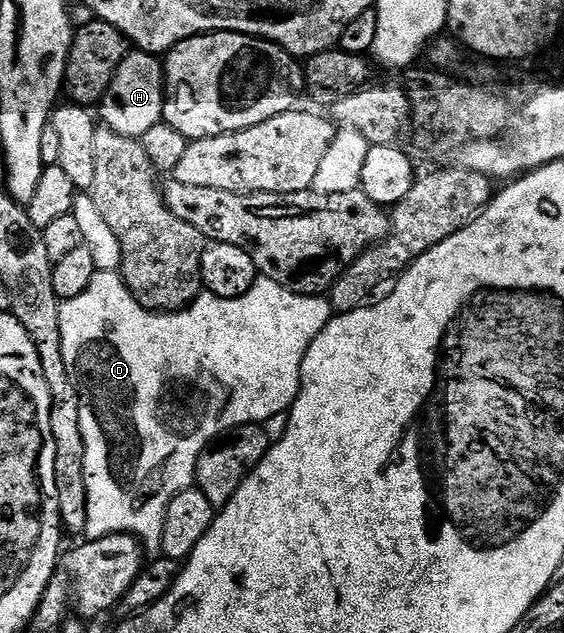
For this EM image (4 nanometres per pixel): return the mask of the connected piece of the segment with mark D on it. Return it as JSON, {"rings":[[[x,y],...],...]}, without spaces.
{"rings":[[[97,272],[90,286],[86,286],[86,290],[78,294],[78,298],[63,301],[60,305],[62,358],[66,358],[66,370],[78,392],[82,438],[86,442],[84,469],[88,495],[88,521],[84,536],[88,540],[97,540],[125,532],[127,536],[137,537],[149,553],[159,553],[166,510],[179,492],[193,487],[200,455],[207,450],[209,444],[219,440],[233,428],[241,428],[247,424],[262,426],[267,420],[274,418],[274,414],[282,414],[291,409],[292,403],[300,393],[300,371],[306,358],[306,350],[312,345],[312,340],[318,338],[318,334],[327,326],[333,315],[331,303],[323,295],[303,296],[278,286],[278,282],[263,278],[257,279],[247,294],[233,300],[201,294],[181,312],[163,313],[150,312],[143,308],[124,285],[124,277],[120,272]]]}

